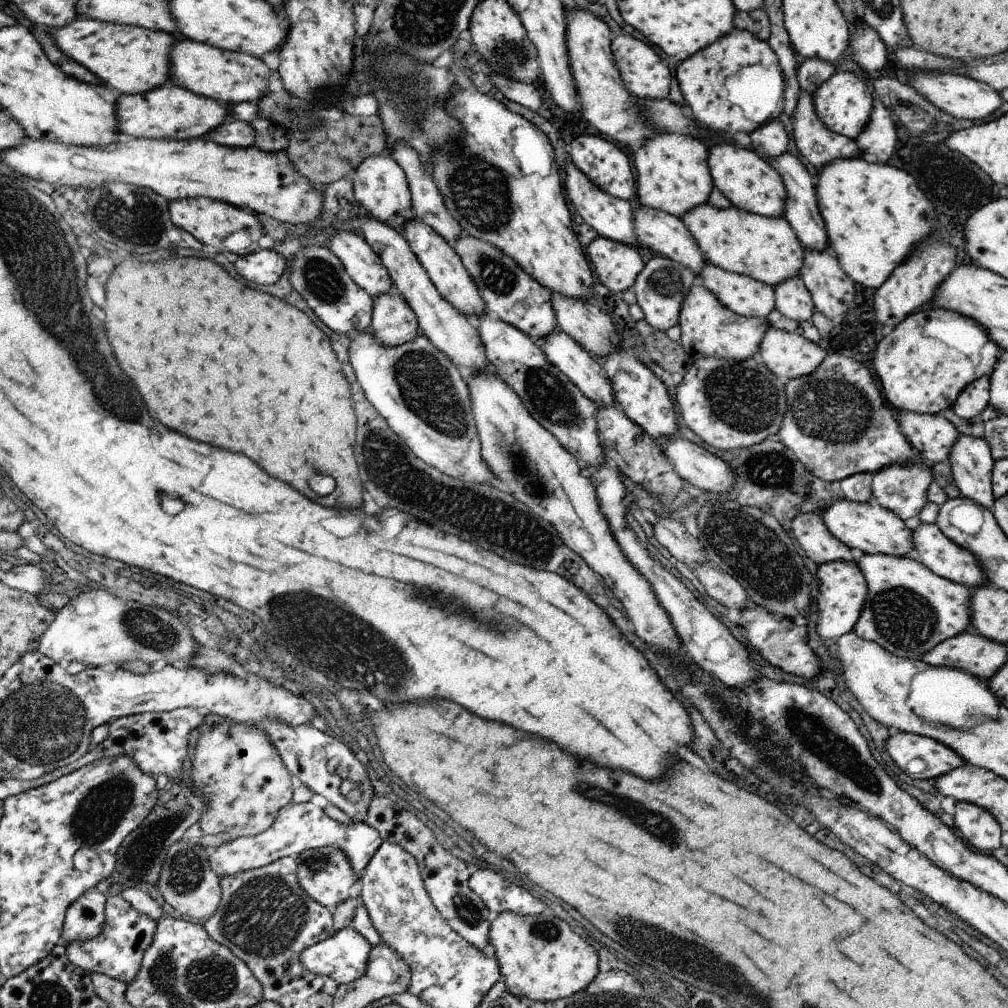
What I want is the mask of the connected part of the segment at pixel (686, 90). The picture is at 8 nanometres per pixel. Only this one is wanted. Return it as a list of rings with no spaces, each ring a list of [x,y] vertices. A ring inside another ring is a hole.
[[[736,28],[732,34],[722,36],[718,42],[706,46],[704,50],[700,50],[694,56],[680,62],[676,70],[676,79],[678,79],[680,92],[682,92],[684,102],[686,102],[685,108],[692,115],[692,118],[702,128],[720,134],[720,137],[732,138],[738,132],[750,135],[754,130],[758,130],[759,125],[748,120],[742,113],[742,108],[728,101],[728,94],[725,91],[726,78],[756,64],[762,64],[766,68],[768,66],[779,68],[778,58],[766,41],[758,40],[748,30]]]

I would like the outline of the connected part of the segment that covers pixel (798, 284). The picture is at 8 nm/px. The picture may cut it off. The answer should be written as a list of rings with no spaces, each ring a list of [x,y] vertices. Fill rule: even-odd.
[[[790,278],[774,286],[775,309],[794,320],[794,322],[811,321],[815,311],[812,296],[804,286],[801,278]]]

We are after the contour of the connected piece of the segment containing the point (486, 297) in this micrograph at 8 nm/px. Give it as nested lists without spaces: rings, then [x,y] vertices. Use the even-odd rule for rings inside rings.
[[[466,233],[460,234],[460,238],[454,240],[452,248],[460,256],[472,282],[478,286],[478,292],[486,304],[487,314],[518,328],[538,343],[541,343],[542,338],[546,338],[552,330],[558,330],[556,314],[550,304],[551,291],[536,282],[530,274],[524,272],[500,248]]]

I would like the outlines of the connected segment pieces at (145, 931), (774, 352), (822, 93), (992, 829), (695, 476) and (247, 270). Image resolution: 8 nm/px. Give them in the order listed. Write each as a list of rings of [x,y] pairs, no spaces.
[[[121,895],[112,896],[106,902],[105,920],[104,930],[96,938],[70,942],[65,946],[68,958],[74,966],[90,974],[106,974],[115,980],[122,980],[128,986],[141,970],[143,956],[152,944],[158,920],[138,912]]]
[[[773,327],[766,330],[758,354],[768,370],[786,380],[812,374],[828,356],[824,348],[804,336]]]
[[[837,70],[813,93],[812,100],[818,120],[828,130],[852,140],[856,140],[862,134],[862,130],[866,130],[874,108],[874,96],[870,84],[856,73],[849,71]]]
[[[957,802],[954,823],[962,834],[962,838],[976,847],[978,852],[988,854],[1000,848],[1003,843],[1003,833],[998,822],[988,810],[980,806],[968,802]]]
[[[678,435],[662,438],[658,443],[658,448],[666,454],[666,458],[668,458],[668,462],[672,464],[674,472],[676,472],[682,480],[690,482],[696,491],[702,490],[716,494],[728,494],[728,492],[732,490],[734,480],[736,480],[732,468],[718,458],[718,456],[714,456],[712,452],[708,452],[708,450],[702,448],[702,446],[692,444],[692,442],[684,440],[684,438]]]
[[[257,250],[255,252],[239,256],[234,262],[236,270],[254,284],[274,284],[278,282],[288,268],[288,259],[276,254],[274,250]]]

